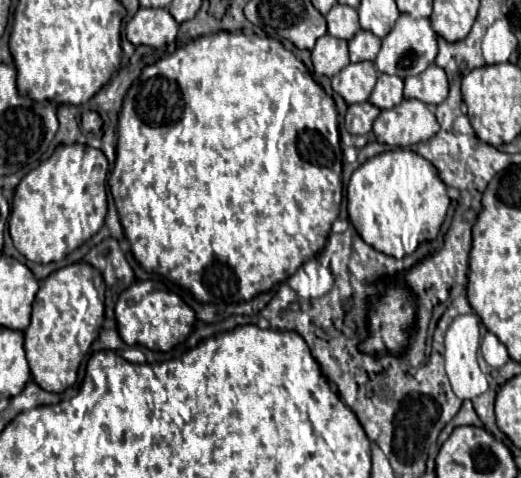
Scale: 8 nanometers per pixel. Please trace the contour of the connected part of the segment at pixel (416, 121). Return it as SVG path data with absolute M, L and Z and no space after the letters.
M404 99L398 107L382 111L374 121L374 135L378 143L392 147L410 147L428 141L440 129L434 111L418 101Z

